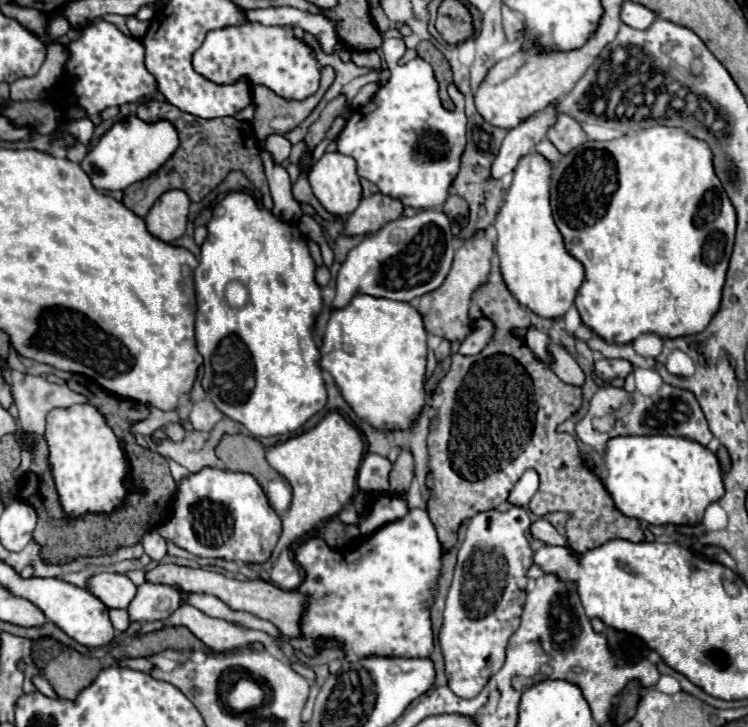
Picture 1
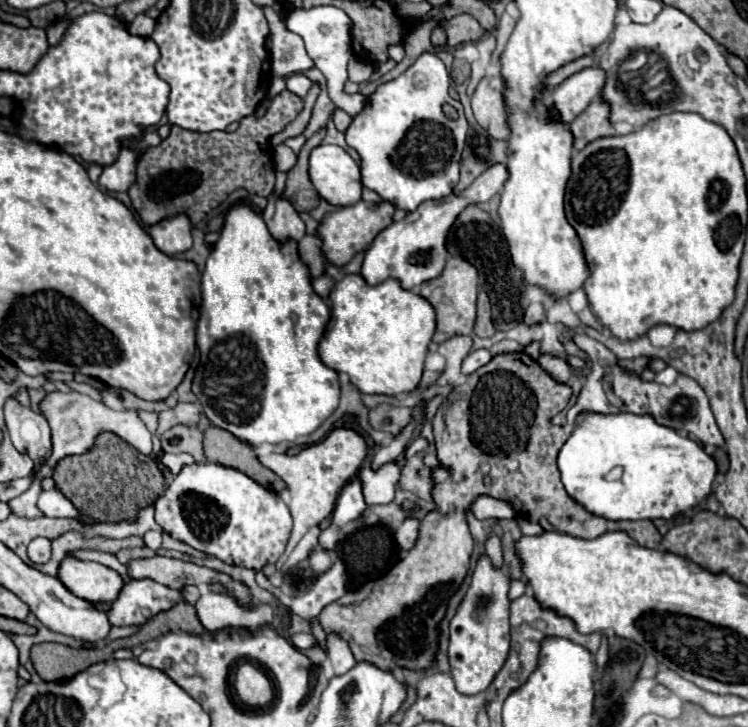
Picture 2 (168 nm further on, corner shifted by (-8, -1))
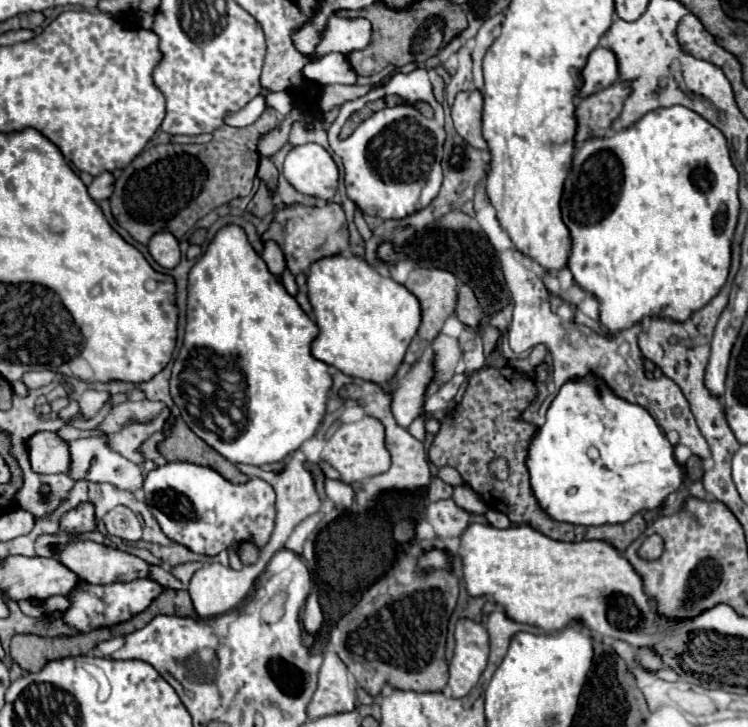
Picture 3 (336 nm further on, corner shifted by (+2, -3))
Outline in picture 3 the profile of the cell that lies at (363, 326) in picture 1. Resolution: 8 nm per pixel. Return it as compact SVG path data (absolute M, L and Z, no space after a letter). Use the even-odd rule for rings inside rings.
M356 255L326 257L308 271L308 299L320 327L312 355L352 379L388 383L404 361L406 349L420 327L418 299L392 277L380 275Z

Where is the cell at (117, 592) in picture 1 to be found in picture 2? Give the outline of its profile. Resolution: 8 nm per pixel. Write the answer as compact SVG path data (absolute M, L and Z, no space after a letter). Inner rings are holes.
M76 557L62 559L56 577L68 591L90 603L114 601L114 597L118 597L118 589L124 585L124 579L116 571L100 563L80 561Z

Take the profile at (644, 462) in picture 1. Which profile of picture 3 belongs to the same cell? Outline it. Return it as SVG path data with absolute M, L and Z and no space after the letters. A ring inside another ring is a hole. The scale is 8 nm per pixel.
M594 375L580 381L568 381L546 413L544 427L538 429L526 459L530 471L532 491L540 507L556 521L574 525L606 525L624 523L644 509L660 507L670 493L676 493L684 479L686 469L676 461L672 443L664 437L658 423L650 413L634 403L618 399Z

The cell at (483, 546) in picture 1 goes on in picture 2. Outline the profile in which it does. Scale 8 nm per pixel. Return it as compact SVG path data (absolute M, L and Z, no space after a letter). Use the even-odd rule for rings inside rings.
M480 557L472 575L472 585L460 603L454 619L450 621L450 669L456 689L462 695L474 695L486 689L494 673L502 669L510 649L510 623L508 623L508 587L510 577L504 569L494 569L490 559Z

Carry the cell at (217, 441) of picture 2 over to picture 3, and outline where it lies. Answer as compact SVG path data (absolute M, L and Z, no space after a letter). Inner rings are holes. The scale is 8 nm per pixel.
M180 417L174 421L168 439L160 443L158 449L166 461L188 461L212 467L232 483L246 483L250 479L240 473L234 463L228 463L228 459L224 459L218 451L212 451L212 447L208 447L208 443L204 443Z

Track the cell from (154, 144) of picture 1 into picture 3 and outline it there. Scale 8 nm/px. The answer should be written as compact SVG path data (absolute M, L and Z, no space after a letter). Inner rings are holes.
M104 171L96 175L94 181L88 185L88 193L94 201L102 201L112 195L112 187L114 187L114 175L110 171Z

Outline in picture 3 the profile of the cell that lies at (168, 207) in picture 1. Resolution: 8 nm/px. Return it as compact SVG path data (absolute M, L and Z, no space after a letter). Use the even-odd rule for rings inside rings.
M162 231L162 233L156 233L150 243L148 243L148 249L150 249L150 255L154 257L156 263L160 263L162 267L166 269L172 269L178 265L180 261L180 247L178 247L178 241L172 233L168 231Z

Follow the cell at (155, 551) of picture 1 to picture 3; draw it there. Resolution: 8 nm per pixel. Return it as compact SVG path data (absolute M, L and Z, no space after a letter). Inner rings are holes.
M116 507L114 515L112 511L106 513L102 523L110 535L116 535L128 543L136 543L142 539L142 525L138 521L138 515L128 507Z

